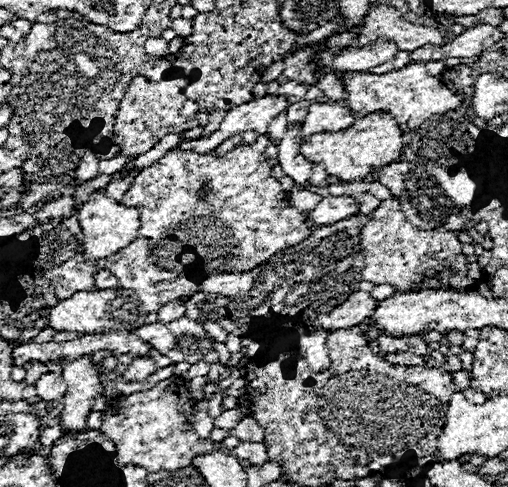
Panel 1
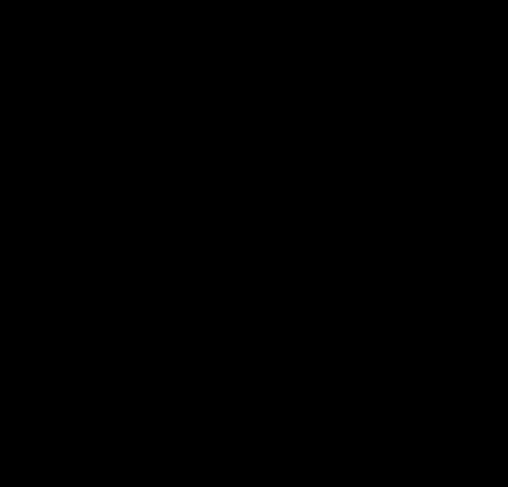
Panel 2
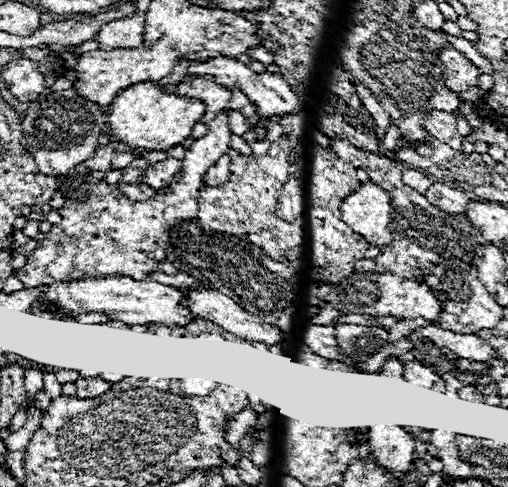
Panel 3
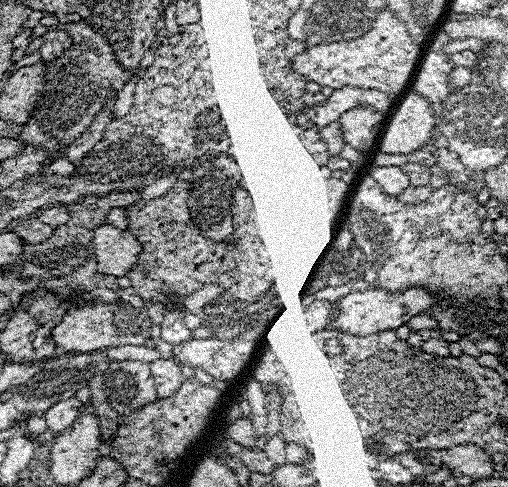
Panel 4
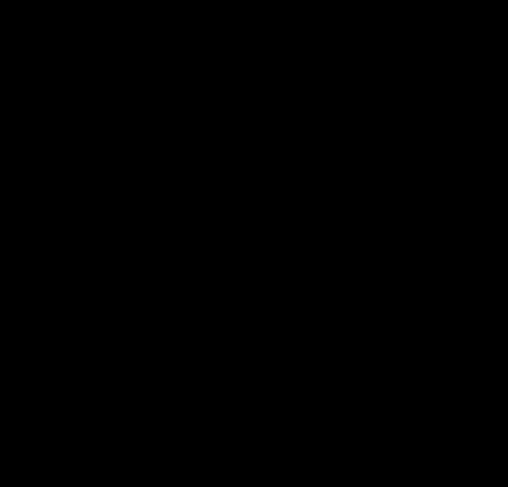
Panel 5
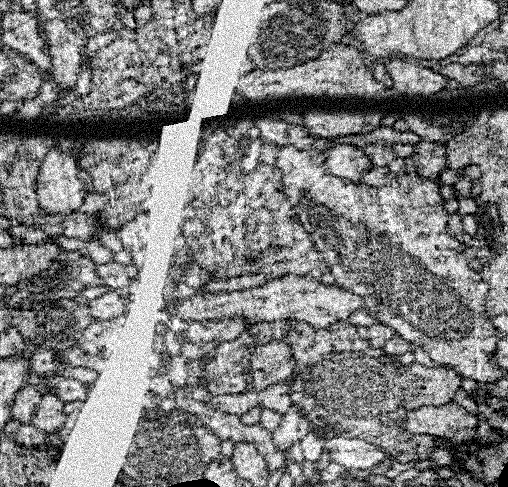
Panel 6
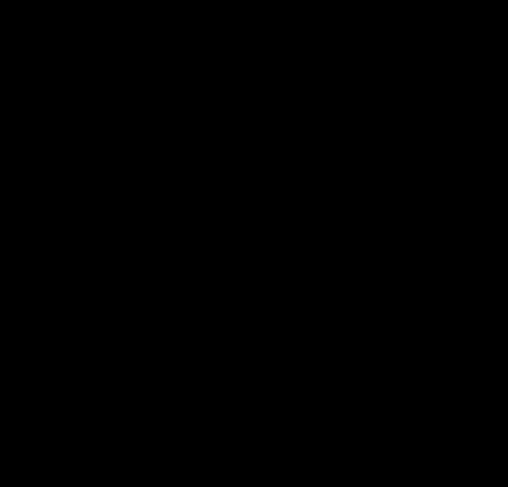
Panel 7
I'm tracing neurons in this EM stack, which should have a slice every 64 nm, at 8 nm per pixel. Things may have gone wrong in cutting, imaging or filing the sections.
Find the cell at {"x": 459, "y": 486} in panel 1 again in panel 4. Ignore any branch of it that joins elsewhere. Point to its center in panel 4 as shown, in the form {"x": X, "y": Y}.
{"x": 468, "y": 460}

